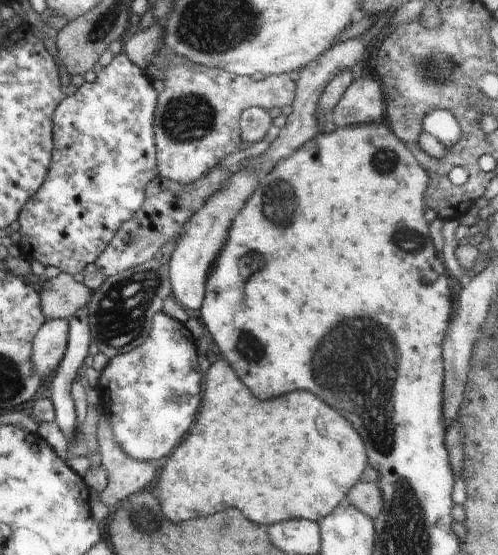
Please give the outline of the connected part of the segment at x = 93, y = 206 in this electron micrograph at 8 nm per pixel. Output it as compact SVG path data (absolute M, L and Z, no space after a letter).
M123 51L115 54L111 63L106 65L97 73L96 81L84 82L81 87L73 95L61 98L59 105L55 108L52 120L54 121L54 128L52 129L52 156L51 163L45 178L41 184L39 191L31 196L29 202L22 207L22 214L19 215L20 225L20 250L21 255L29 261L35 259L43 263L45 266L53 265L61 272L71 274L79 278L80 271L83 271L86 265L93 263L101 252L107 247L107 244L113 239L117 230L121 227L123 222L130 220L137 210L143 205L146 193L146 185L155 176L159 175L157 160L156 160L156 145L154 142L154 113L156 110L156 103L158 94L153 88L152 79L140 67L137 67Z

